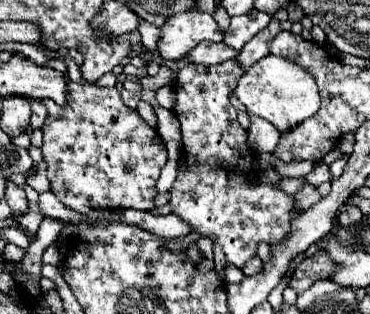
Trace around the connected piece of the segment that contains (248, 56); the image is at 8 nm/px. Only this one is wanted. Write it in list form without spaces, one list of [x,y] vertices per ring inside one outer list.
[[[273,16],[271,22],[251,40],[243,46],[241,54],[239,54],[239,60],[243,64],[243,70],[249,70],[249,66],[253,66],[261,56],[269,54],[269,42],[281,32],[281,22]]]

